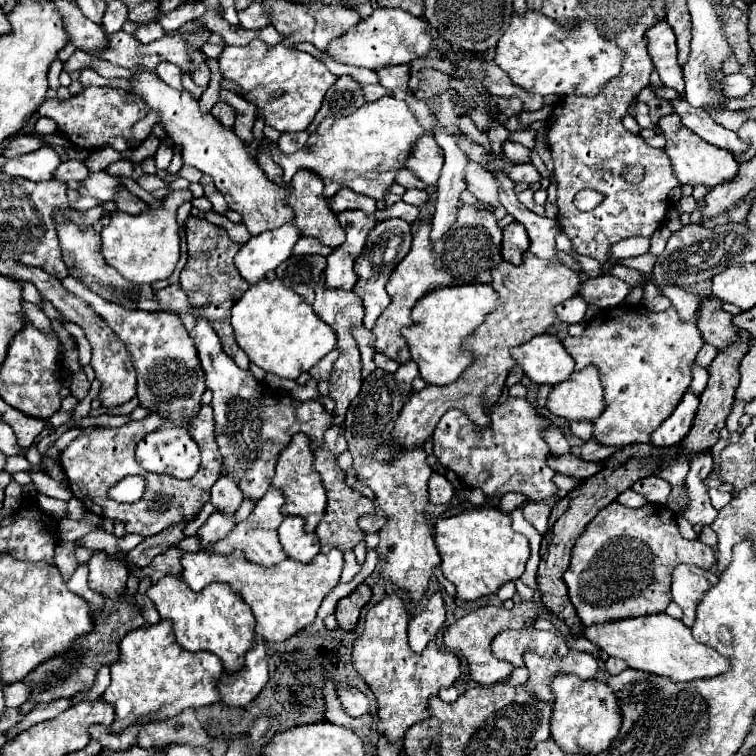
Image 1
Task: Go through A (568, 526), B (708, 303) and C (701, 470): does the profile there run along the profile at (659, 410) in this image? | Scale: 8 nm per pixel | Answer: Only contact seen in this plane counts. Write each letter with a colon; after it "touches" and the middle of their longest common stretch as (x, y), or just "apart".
A: touches (634, 444)
B: touches (698, 328)
C: apart

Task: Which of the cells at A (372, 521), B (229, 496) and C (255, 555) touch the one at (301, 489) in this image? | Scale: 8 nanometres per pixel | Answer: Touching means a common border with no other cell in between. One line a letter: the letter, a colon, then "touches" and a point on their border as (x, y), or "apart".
A: apart
B: apart
C: touches (283, 496)

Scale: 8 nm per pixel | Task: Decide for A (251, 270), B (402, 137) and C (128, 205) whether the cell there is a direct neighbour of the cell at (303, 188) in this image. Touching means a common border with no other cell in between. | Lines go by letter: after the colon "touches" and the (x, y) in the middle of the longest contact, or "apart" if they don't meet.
A: touches (297, 227)
B: touches (318, 175)
C: apart

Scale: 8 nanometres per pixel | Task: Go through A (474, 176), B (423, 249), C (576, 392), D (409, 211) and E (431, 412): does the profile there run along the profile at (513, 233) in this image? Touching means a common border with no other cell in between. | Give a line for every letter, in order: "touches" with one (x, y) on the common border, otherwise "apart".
A: apart
B: touches (500, 245)
C: apart
D: apart
E: touches (514, 264)

